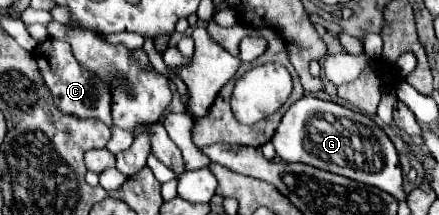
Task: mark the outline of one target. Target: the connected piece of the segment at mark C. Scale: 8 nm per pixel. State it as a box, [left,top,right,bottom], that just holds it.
[33,39,134,155]

